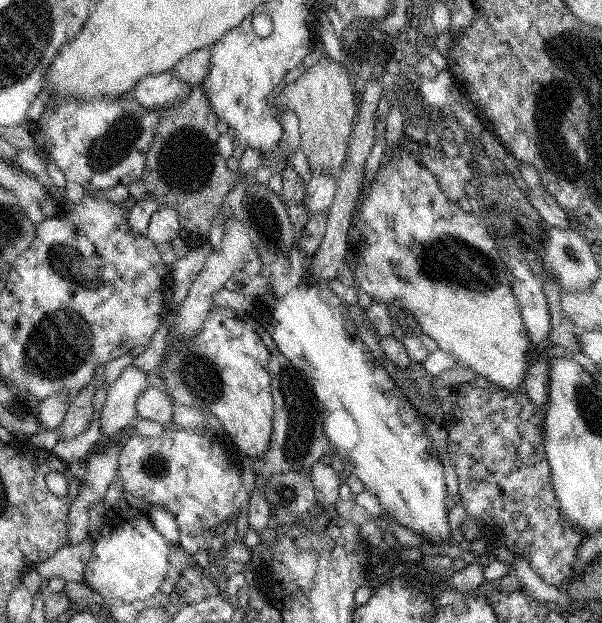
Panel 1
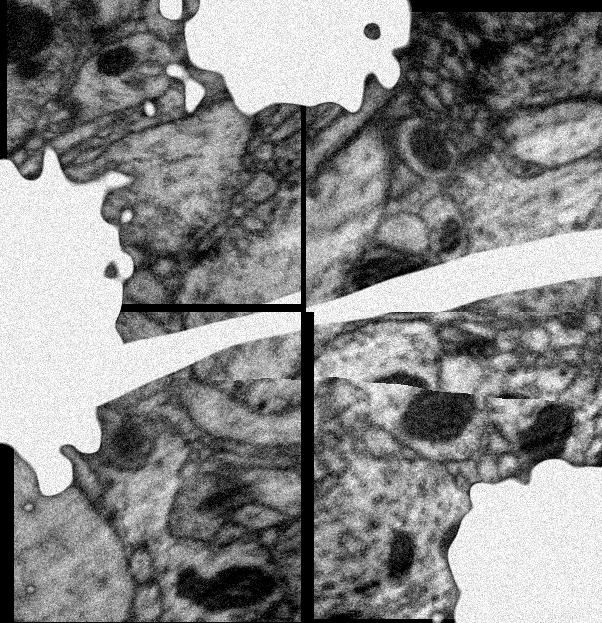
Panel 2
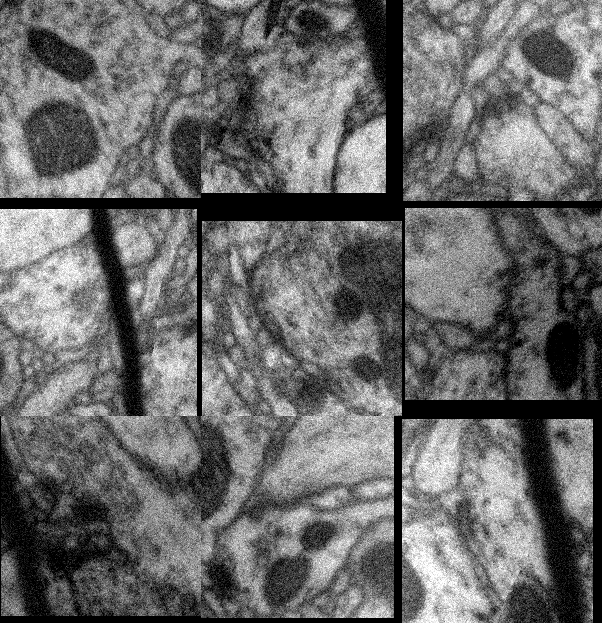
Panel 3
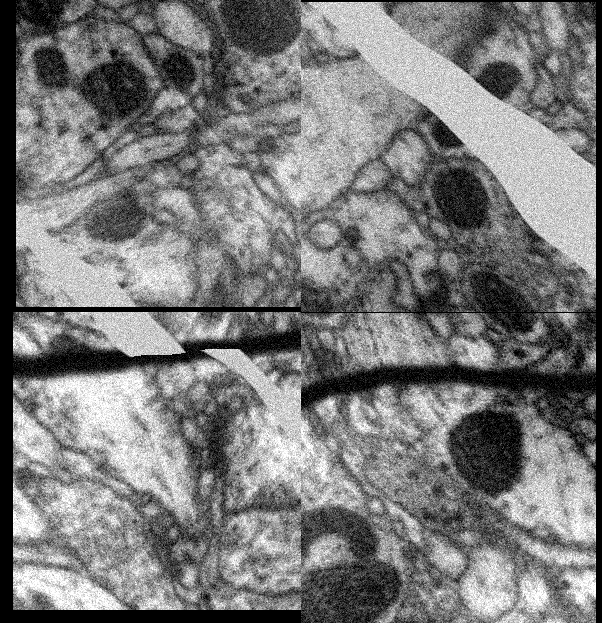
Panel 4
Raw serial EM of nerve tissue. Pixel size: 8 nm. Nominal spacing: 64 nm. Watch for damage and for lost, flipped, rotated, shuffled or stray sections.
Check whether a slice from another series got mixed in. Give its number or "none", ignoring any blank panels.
none

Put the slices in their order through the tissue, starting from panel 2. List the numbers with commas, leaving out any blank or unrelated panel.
2, 3, 1, 4

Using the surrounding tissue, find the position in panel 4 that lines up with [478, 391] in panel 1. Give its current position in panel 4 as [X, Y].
[36, 493]

